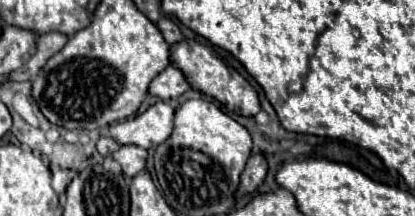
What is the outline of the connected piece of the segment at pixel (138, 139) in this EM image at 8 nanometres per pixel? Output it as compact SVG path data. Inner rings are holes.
M155 102L143 114L117 122L109 128L109 134L119 144L135 144L145 150L155 150L155 146L163 144L173 130L175 108L165 102Z

